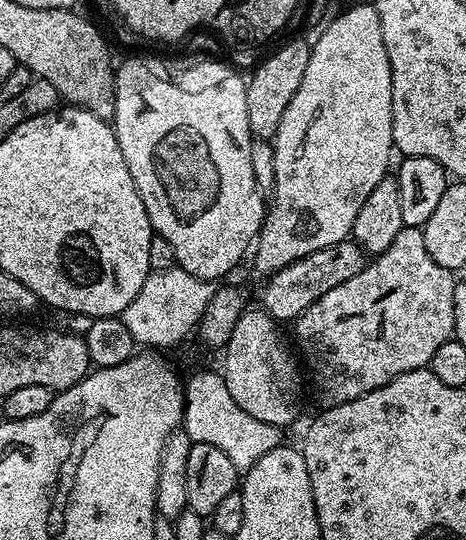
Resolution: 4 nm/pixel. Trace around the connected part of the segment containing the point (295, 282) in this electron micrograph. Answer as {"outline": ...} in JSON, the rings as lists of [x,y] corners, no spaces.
{"outline":[[[351,238],[343,239],[341,243],[335,243],[326,249],[318,249],[312,255],[302,257],[267,276],[265,283],[268,284],[260,295],[259,306],[274,320],[294,321],[328,290],[350,281],[350,277],[358,277],[358,273],[362,273],[362,269],[369,261],[369,256],[365,255],[364,250]]]}

